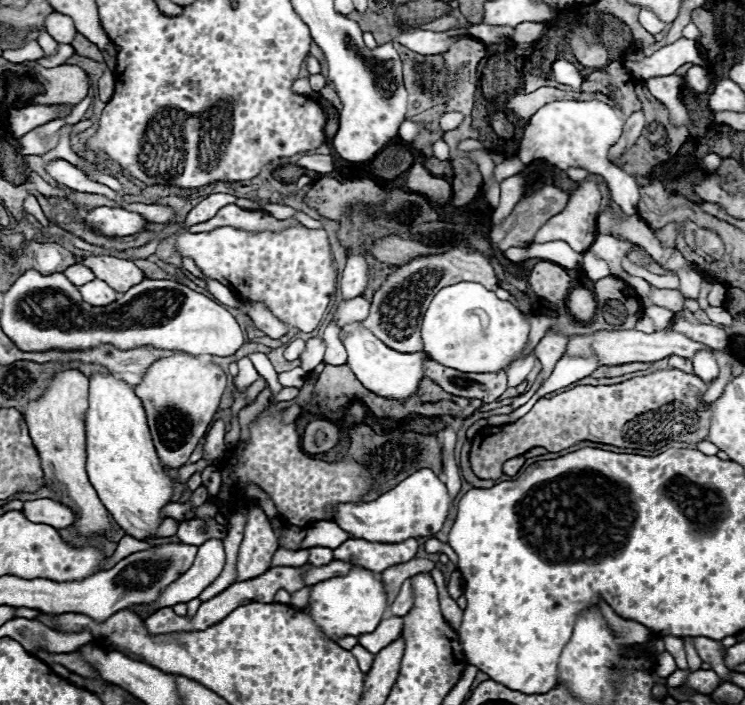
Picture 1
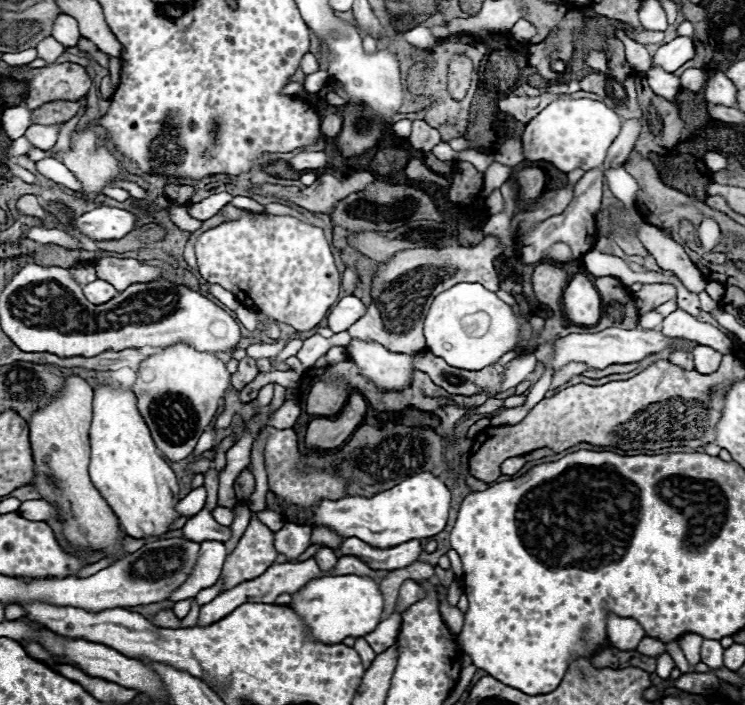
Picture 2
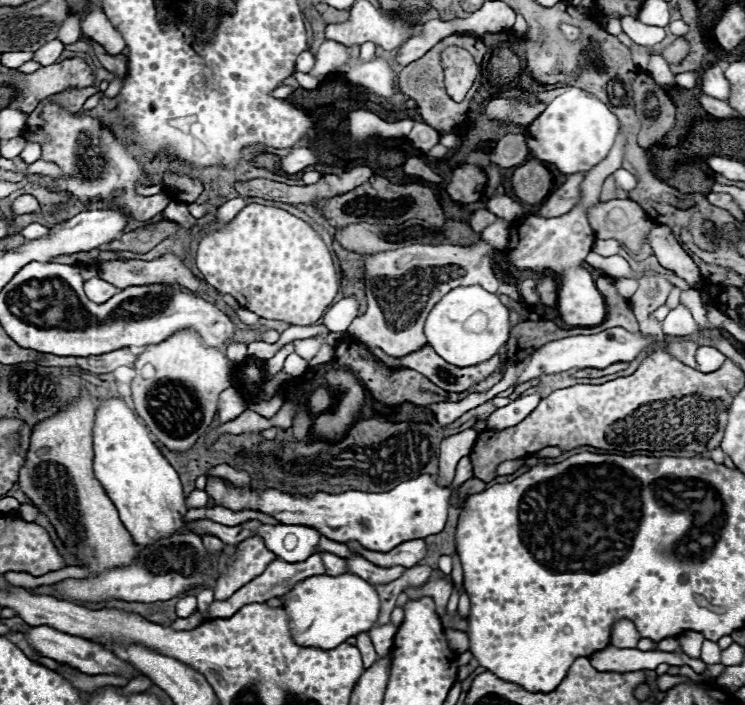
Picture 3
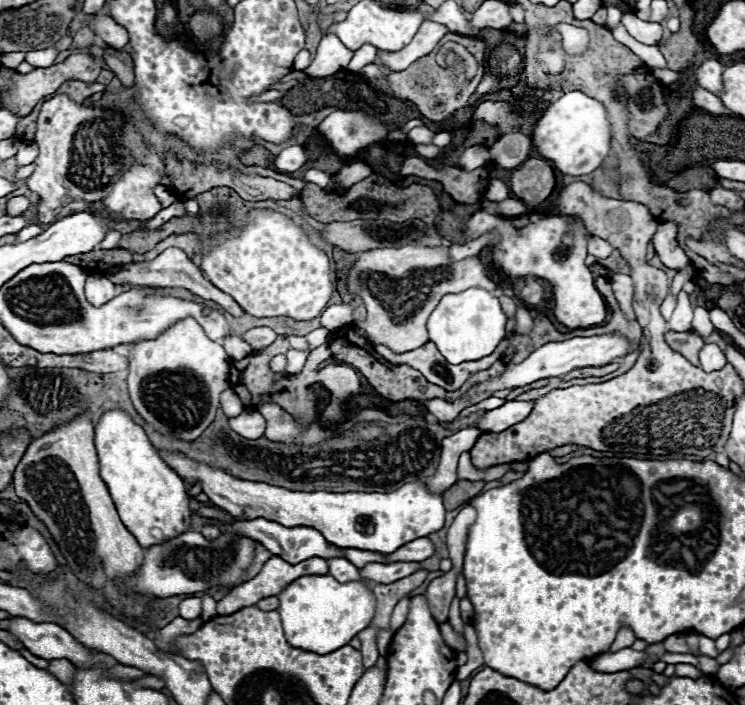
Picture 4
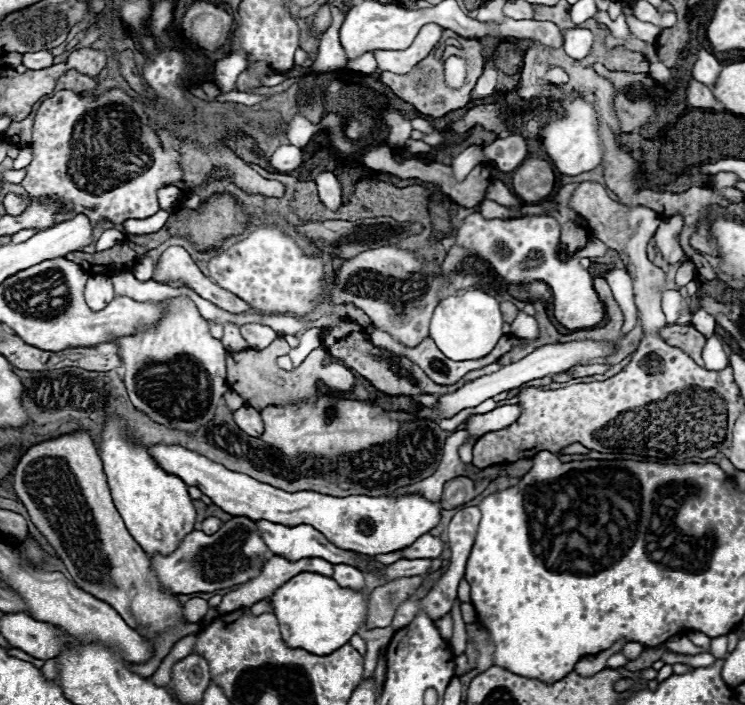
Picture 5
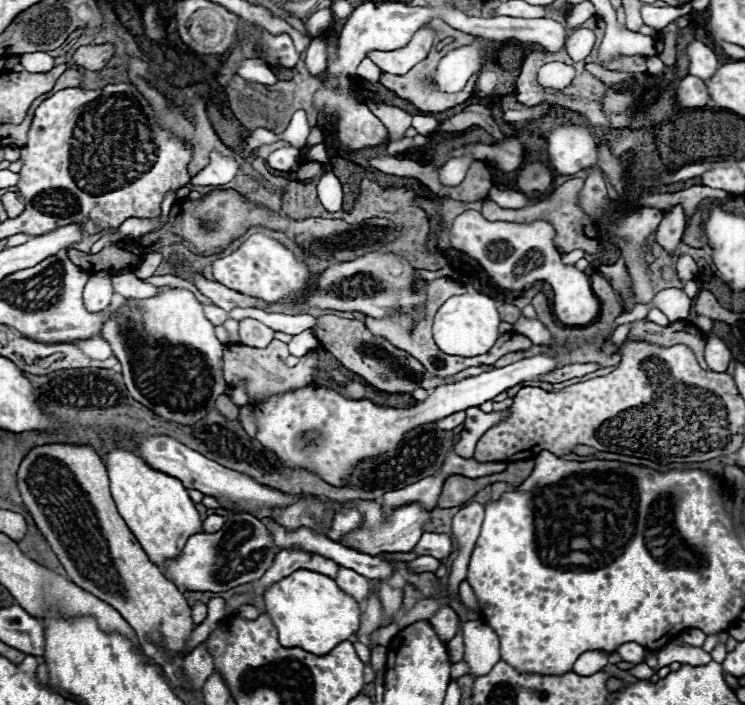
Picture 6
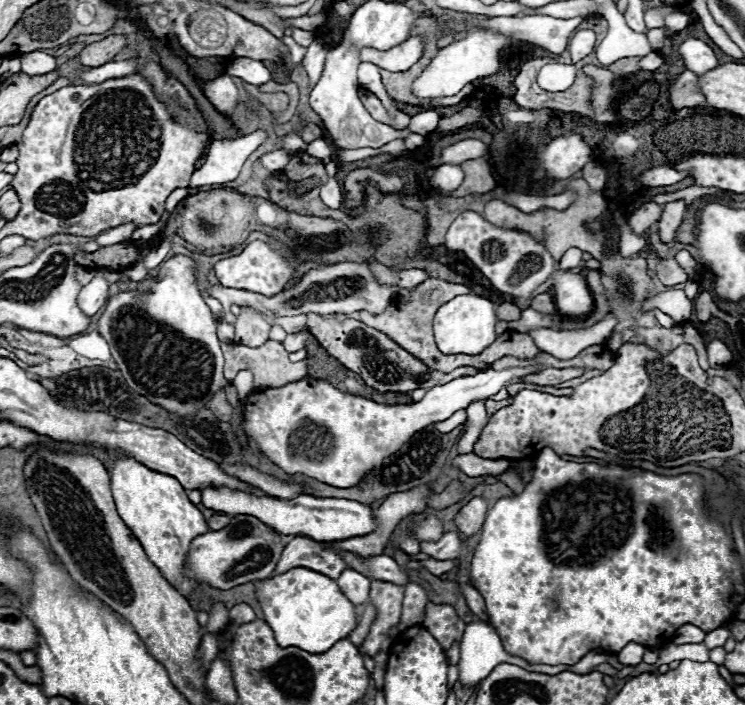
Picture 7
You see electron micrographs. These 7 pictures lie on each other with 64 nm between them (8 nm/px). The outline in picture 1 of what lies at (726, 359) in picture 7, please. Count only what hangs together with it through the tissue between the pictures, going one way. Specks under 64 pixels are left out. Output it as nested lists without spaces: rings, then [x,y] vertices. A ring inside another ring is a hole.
[[[698,352],[694,358],[694,374],[698,374],[698,378],[702,378],[702,382],[710,384],[714,382],[714,378],[718,376],[718,364],[714,362],[710,352]]]

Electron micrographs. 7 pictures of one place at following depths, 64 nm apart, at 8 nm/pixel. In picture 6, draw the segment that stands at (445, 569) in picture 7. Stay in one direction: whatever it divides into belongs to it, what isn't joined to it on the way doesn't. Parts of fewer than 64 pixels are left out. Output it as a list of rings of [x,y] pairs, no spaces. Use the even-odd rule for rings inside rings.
[[[420,556],[420,558],[416,558],[416,560],[406,562],[406,570],[416,572],[416,574],[420,574],[420,572],[436,572],[440,564],[442,564],[442,562],[436,560],[436,558],[432,558],[432,556]]]

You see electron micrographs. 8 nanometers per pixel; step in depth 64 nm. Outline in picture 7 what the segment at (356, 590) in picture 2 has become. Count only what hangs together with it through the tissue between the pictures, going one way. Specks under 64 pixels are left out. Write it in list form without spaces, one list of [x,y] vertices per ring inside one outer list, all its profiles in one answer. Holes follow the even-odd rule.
[[[292,568],[286,574],[260,580],[256,596],[282,648],[296,646],[310,654],[322,654],[356,628],[354,604],[332,578],[308,568]]]

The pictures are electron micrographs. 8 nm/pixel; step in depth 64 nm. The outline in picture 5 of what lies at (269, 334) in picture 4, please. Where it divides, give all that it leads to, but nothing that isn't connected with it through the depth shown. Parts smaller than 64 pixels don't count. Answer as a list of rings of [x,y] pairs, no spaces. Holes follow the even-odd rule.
[[[244,324],[240,328],[240,332],[242,332],[244,340],[248,342],[248,346],[254,350],[262,350],[274,338],[278,338],[278,332],[274,332],[270,326],[262,326],[262,324]]]

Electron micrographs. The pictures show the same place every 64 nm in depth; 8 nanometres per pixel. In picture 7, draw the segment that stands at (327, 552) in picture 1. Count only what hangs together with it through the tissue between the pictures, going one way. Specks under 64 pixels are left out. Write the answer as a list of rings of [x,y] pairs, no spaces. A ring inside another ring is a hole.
[[[344,570],[336,582],[338,582],[340,590],[346,594],[346,598],[352,604],[364,604],[368,600],[370,578],[362,576],[360,572],[356,572],[356,570]]]

